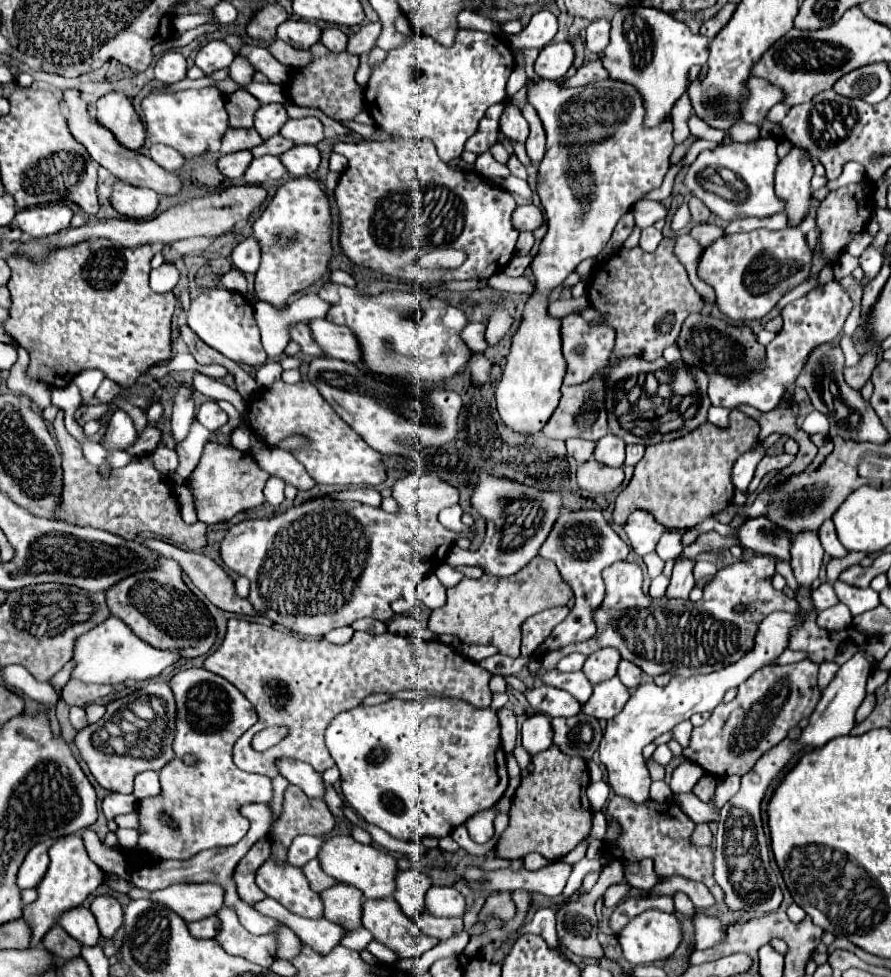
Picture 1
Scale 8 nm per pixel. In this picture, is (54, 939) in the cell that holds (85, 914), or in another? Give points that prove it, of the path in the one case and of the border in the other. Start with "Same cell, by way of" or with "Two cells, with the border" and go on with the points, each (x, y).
Two cells, with the border (58, 924), (66, 930), (66, 933), (68, 933), (70, 937), (73, 937), (76, 941), (79, 941), (83, 946)

